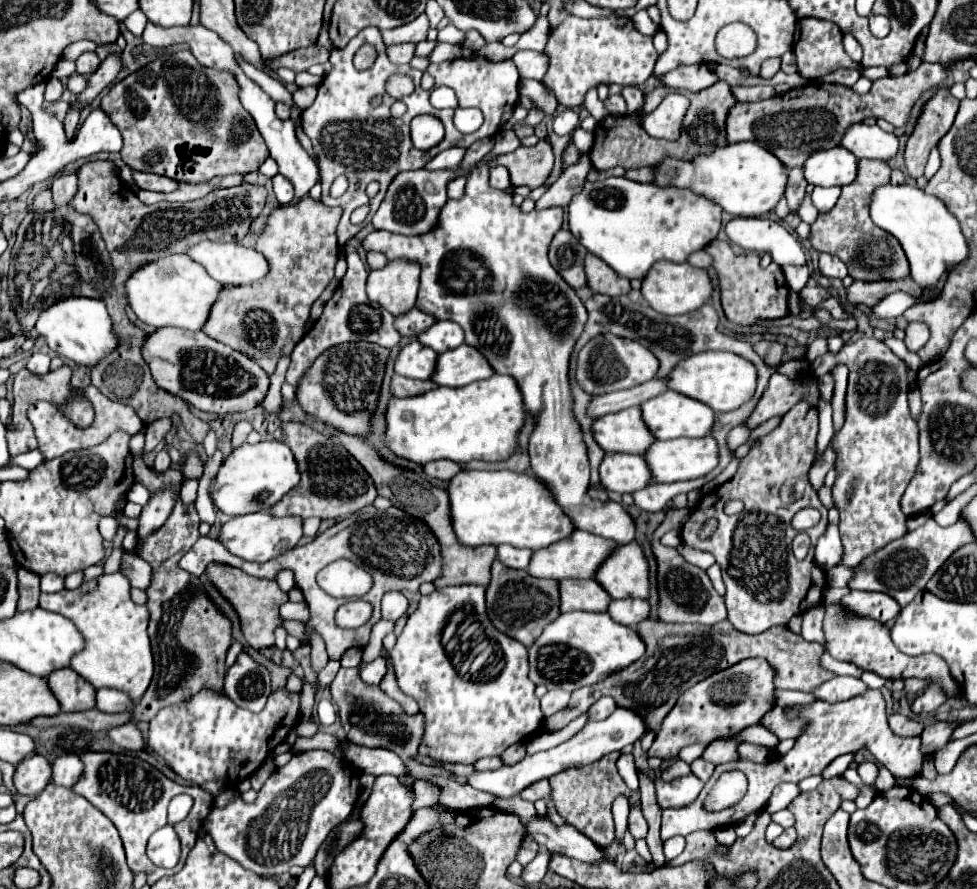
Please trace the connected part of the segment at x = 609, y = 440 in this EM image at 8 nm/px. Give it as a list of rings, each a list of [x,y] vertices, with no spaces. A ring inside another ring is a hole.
[[[626,408],[616,414],[606,414],[598,418],[592,426],[596,442],[608,452],[626,452],[626,454],[646,454],[646,448],[654,444],[650,428],[642,420],[640,408]]]

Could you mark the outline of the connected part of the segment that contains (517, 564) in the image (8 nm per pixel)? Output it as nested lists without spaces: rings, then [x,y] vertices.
[[[510,544],[498,546],[498,560],[508,568],[528,568],[532,554],[534,554],[532,550],[520,550]]]

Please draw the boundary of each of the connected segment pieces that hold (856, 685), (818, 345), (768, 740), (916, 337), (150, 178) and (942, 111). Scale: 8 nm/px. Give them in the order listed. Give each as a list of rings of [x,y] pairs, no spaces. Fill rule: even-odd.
[[[836,676],[836,678],[824,682],[822,686],[818,686],[814,690],[814,696],[820,698],[820,700],[826,700],[826,702],[840,702],[840,700],[860,696],[866,690],[868,690],[868,686],[860,678]]]
[[[818,337],[807,347],[807,361],[813,362],[818,356],[822,356],[828,351],[827,339]]]
[[[754,724],[754,726],[748,726],[744,728],[742,732],[736,734],[738,738],[742,738],[744,742],[750,742],[750,744],[762,744],[762,746],[770,746],[770,748],[776,748],[778,746],[778,738],[768,732],[762,724]]]
[[[910,322],[908,328],[906,328],[906,346],[912,350],[912,352],[918,352],[930,338],[930,332],[926,328],[926,324],[922,322]]]
[[[134,172],[134,180],[136,180],[136,186],[142,190],[172,192],[174,188],[178,188],[176,180],[170,180],[166,176],[158,176],[158,174],[148,174],[148,172]]]
[[[944,86],[938,88],[938,92],[924,106],[924,112],[904,152],[906,170],[912,178],[920,178],[924,174],[924,164],[928,160],[930,148],[936,146],[940,138],[950,130],[958,108],[960,108],[960,100],[956,100]]]

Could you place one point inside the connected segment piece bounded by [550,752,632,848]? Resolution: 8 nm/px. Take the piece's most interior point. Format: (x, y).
(583, 796)

